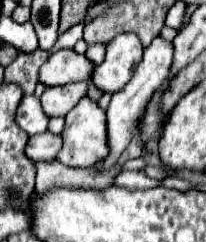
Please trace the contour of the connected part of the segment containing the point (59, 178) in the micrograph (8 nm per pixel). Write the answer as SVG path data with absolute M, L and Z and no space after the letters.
M60 161L52 163L36 163L36 193L46 193L48 189L90 188L105 189L112 185L112 177L120 171L120 163L114 165L110 171L92 173L88 169L66 167Z

